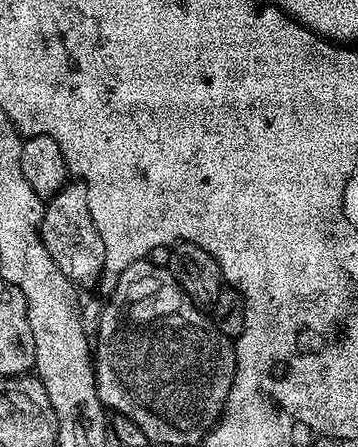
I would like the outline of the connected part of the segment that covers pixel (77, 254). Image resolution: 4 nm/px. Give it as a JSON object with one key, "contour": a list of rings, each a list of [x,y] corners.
{"contour":[[[81,181],[67,182],[51,199],[45,200],[42,209],[42,244],[58,266],[79,288],[91,287],[102,278],[104,269],[104,241],[92,221],[92,209],[88,209],[88,189]]]}

